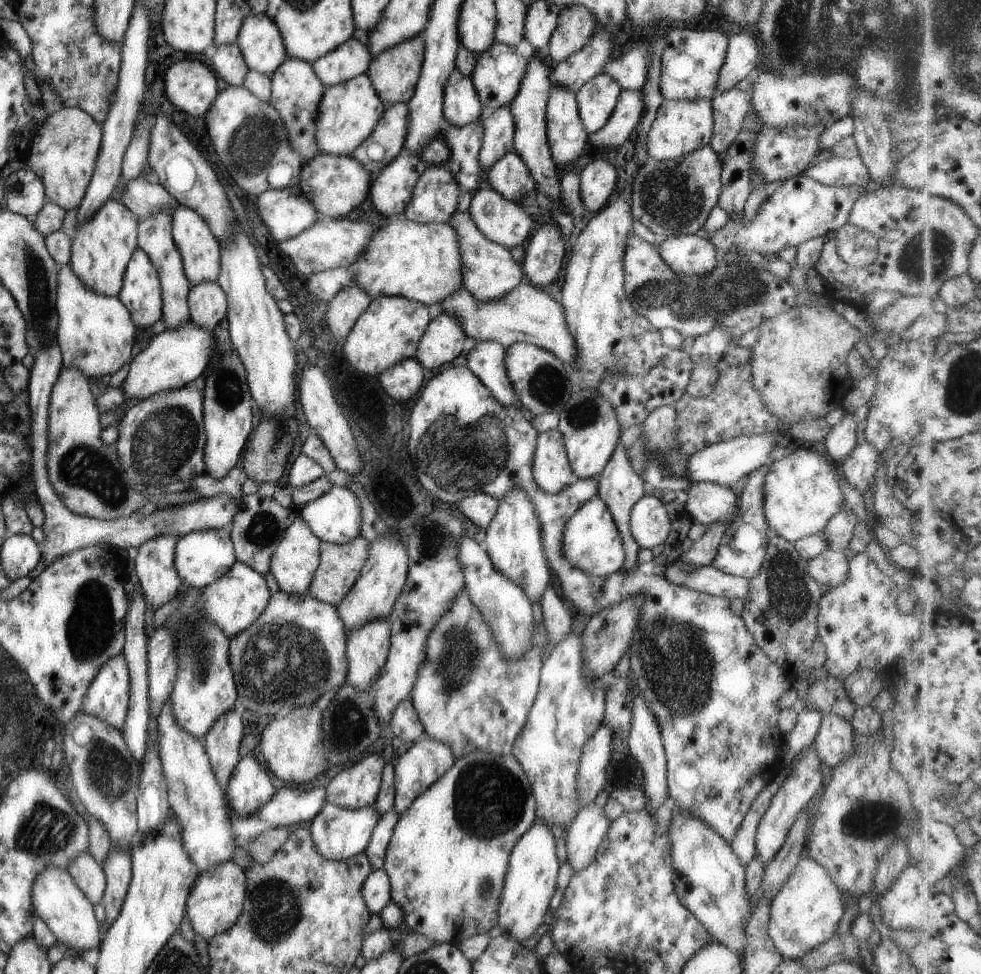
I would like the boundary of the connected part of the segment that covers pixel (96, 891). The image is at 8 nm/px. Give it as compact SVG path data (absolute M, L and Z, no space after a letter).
M80 852L69 860L66 871L71 875L79 890L91 901L97 903L105 888L102 865L87 852Z

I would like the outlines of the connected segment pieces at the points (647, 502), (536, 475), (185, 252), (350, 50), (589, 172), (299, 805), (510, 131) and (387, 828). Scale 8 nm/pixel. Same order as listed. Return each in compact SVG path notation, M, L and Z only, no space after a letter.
M643 495L631 507L628 525L638 548L651 549L663 544L671 523L664 504L653 495Z
M559 429L538 433L531 470L535 484L546 493L555 494L574 480Z
M179 205L171 215L171 236L180 254L182 269L190 286L203 280L216 282L219 276L219 245L201 214Z
M349 38L332 52L317 58L311 67L325 90L366 73L371 60L368 48L357 40Z
M593 160L581 170L578 182L579 200L589 213L595 214L607 205L617 190L617 174L611 160Z
M322 786L311 787L307 792L293 788L281 787L274 791L267 802L264 802L255 812L245 816L234 815L229 808L230 831L235 846L245 848L252 840L255 840L264 830L277 827L296 827L306 825L319 812L319 808L325 803L325 789Z
M508 107L487 111L482 119L483 137L477 162L485 173L495 160L513 150L515 122Z
M391 808L378 818L373 827L367 846L364 848L372 870L381 869L383 866L386 846L397 819L398 814Z

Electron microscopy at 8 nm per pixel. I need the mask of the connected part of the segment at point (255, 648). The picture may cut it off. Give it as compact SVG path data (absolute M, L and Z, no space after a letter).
M273 592L263 612L247 628L228 636L228 661L229 668L232 668L237 704L257 714L275 714L283 706L313 705L323 692L342 687L347 668L346 635L333 605L306 594Z

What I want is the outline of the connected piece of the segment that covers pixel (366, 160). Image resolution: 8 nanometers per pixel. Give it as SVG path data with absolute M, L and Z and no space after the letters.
M405 102L386 105L373 132L351 152L351 158L365 164L365 170L372 178L401 151L407 134L407 120Z

